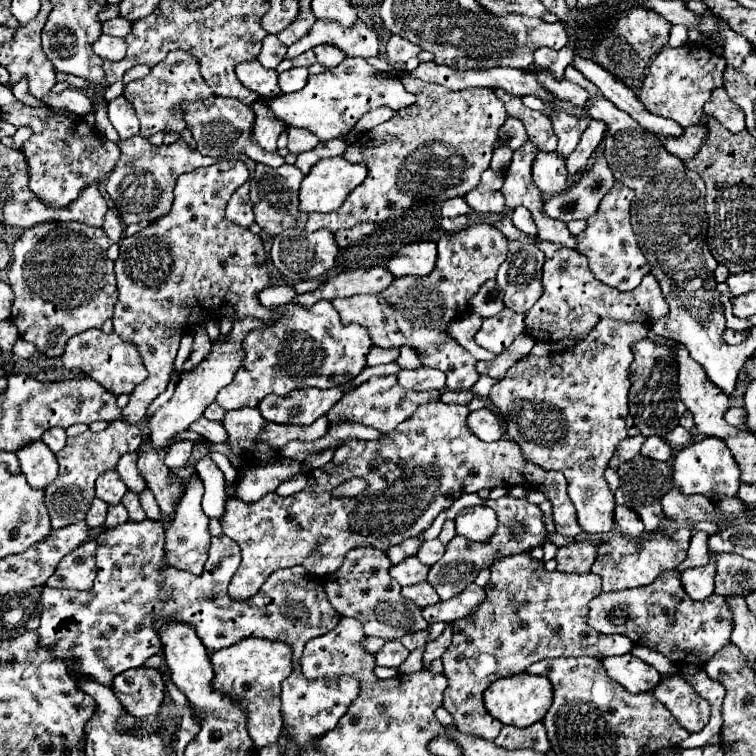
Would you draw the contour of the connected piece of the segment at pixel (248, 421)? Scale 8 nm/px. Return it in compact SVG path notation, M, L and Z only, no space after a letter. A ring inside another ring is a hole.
M240 408L240 410L228 410L224 420L222 420L224 428L226 428L226 434L228 434L228 446L230 446L230 452L232 456L236 458L252 458L254 452L256 452L256 446L260 442L268 442L270 450L280 456L282 448L290 442L290 440L302 440L302 442L312 442L312 440L318 440L322 436L326 436L328 428L330 428L330 422L326 416L318 418L314 424L302 428L302 426L282 426L282 424L274 424L274 422L268 422L262 418L262 414L258 412L258 408Z

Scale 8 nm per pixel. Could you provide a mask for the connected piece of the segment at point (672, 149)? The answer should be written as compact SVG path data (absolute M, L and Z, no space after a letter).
M698 124L698 126L686 128L684 136L680 136L680 138L660 138L660 140L670 154L678 156L680 160L688 160L698 154L702 144L706 142L706 136L708 136L708 128Z

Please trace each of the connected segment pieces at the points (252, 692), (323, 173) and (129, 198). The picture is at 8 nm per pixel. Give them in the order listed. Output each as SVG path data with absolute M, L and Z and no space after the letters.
M250 638L230 648L214 652L212 666L214 666L214 684L212 684L214 690L232 698L246 712L248 734L254 746L260 750L268 744L274 744L282 732L280 684L292 672L292 648L284 642Z
M342 156L320 160L300 186L302 212L334 212L348 194L366 178L364 164L352 164Z
M134 136L128 140L122 140L120 144L122 156L114 168L114 172L108 176L106 192L114 200L116 210L120 212L124 224L136 224L142 220L156 222L158 218L166 216L172 208L174 200L174 186L180 174L196 170L200 166L210 166L210 158L202 156L198 150L190 150L190 146L184 140L178 140L172 146L152 146L146 138Z

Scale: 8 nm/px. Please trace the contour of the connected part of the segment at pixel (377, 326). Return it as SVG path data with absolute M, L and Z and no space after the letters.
M474 224L464 228L462 232L454 232L454 234L446 234L438 240L438 258L436 258L436 266L428 276L402 276L402 278L394 278L394 284L390 284L384 292L378 294L362 294L362 296L354 296L354 298L338 298L332 300L334 308L338 308L340 320L344 324L362 324L376 346L380 348L402 348L402 346L410 346L418 352L420 360L424 366L430 368L438 368L446 374L446 386L448 390L470 390L480 374L476 372L476 362L474 356L470 356L470 352L466 352L454 338L450 338L446 334L450 322L454 322L456 318L462 318L470 312L470 298L480 290L480 286L486 280L494 280L496 272L500 268L500 264L506 260L508 254L508 238L496 230L490 224Z

